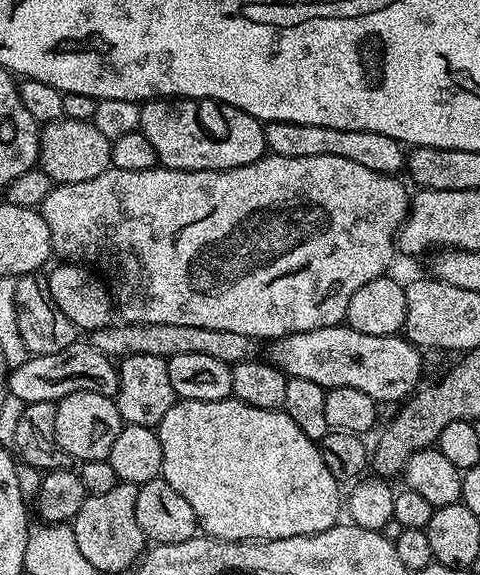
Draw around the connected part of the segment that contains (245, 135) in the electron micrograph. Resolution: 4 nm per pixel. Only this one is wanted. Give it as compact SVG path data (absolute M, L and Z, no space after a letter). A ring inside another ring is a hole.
M154 98L140 103L140 132L151 140L158 163L166 170L230 170L243 164L255 164L265 157L265 128L255 116L210 98Z

